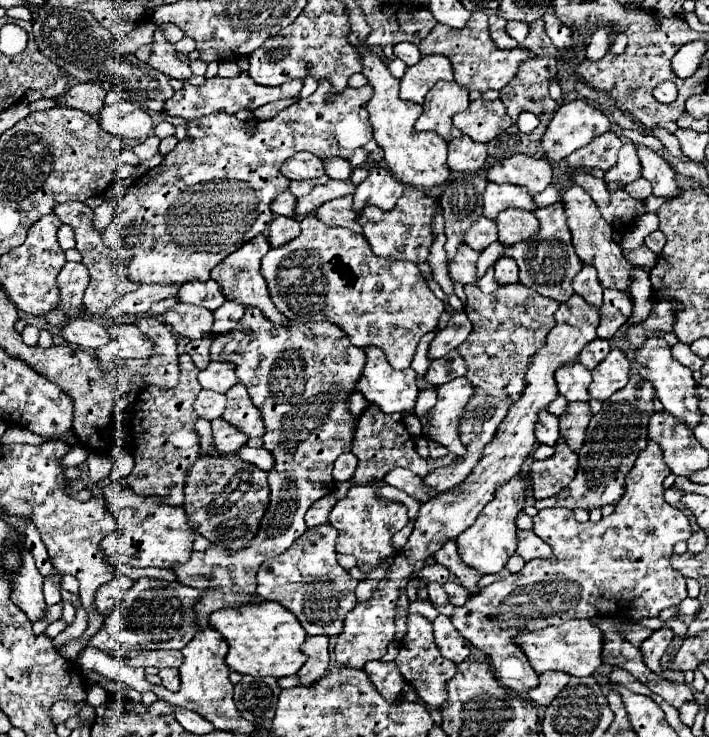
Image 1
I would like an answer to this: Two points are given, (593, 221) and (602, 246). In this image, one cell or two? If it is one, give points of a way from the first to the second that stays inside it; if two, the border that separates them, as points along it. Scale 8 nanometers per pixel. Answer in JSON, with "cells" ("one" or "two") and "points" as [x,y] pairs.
{"cells":"one","points":[[593,232]]}

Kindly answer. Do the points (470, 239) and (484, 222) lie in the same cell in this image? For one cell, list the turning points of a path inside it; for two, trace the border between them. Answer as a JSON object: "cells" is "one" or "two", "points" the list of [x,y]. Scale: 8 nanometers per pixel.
{"cells":"one","points":[[475,230]]}

